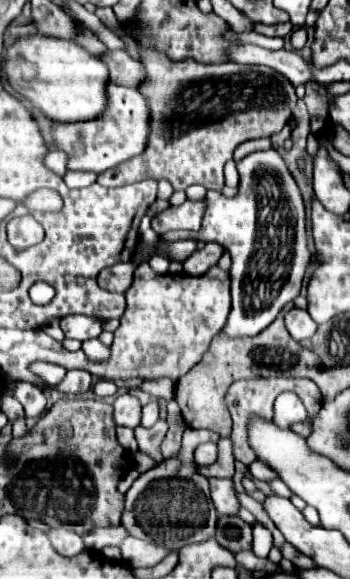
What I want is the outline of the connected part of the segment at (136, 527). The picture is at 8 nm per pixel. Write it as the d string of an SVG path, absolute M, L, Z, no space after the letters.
M186 429L184 443L180 451L168 459L164 459L154 469L142 473L128 493L124 495L124 511L122 511L122 525L128 529L132 537L154 537L158 535L160 527L162 533L172 531L186 531L188 541L206 541L214 535L216 529L216 509L210 499L208 479L198 473L198 465L194 461L194 449L206 441L218 441L220 433L212 429Z

